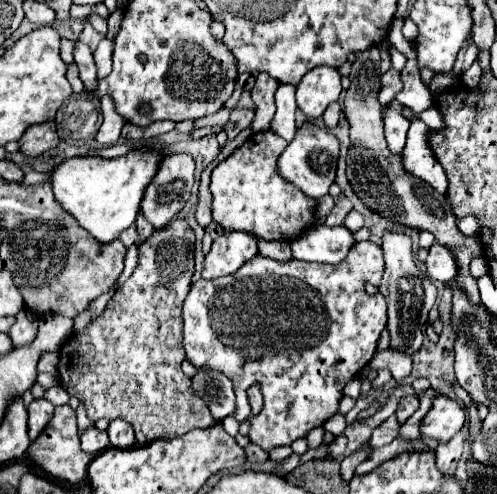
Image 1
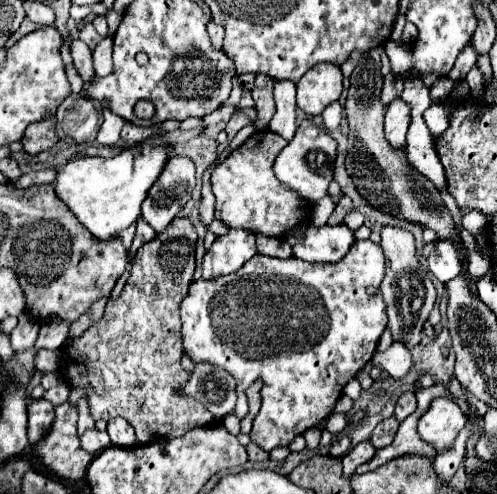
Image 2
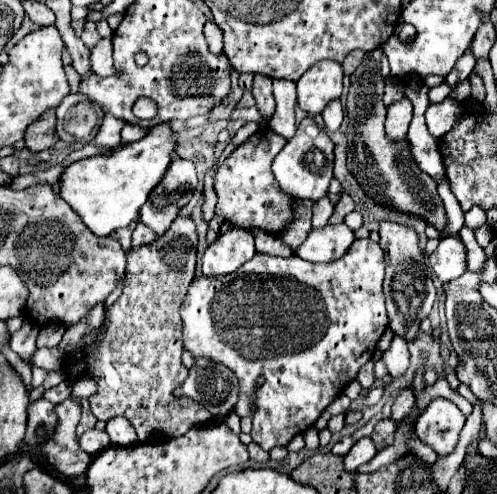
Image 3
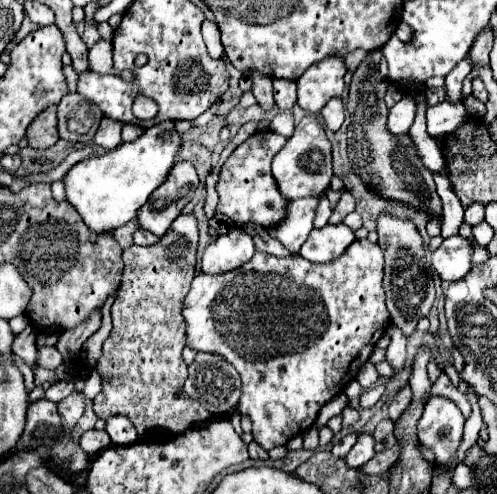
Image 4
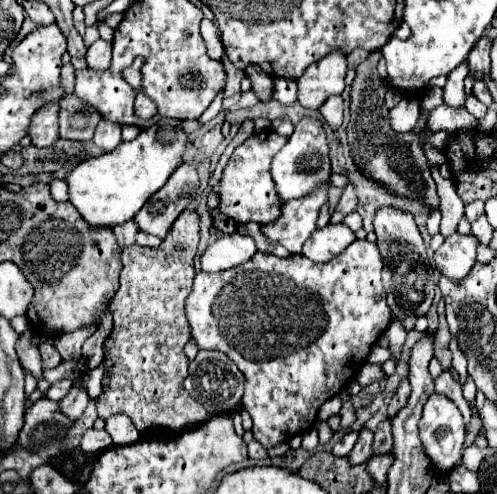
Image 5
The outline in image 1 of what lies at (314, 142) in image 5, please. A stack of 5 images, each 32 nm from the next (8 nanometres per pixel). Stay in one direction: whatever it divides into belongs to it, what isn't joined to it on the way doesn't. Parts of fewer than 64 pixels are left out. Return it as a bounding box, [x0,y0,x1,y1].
[278,122,338,200]

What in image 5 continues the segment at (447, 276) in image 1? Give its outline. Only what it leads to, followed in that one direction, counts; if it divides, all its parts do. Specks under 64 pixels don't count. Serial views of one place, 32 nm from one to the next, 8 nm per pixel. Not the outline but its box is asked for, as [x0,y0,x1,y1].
[434,234,480,280]

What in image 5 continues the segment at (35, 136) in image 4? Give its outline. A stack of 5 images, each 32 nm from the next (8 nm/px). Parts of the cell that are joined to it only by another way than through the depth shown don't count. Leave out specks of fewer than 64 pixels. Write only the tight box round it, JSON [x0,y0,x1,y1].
[28,102,58,148]

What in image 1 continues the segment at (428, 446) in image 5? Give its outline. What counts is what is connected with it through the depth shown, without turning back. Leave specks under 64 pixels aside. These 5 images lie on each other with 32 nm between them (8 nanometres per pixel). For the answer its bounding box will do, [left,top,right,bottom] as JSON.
[420,396,466,444]

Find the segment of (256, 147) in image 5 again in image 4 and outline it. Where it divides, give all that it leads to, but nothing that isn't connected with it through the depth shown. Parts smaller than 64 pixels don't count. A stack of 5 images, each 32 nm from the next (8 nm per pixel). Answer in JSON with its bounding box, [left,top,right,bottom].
[216,130,286,228]

